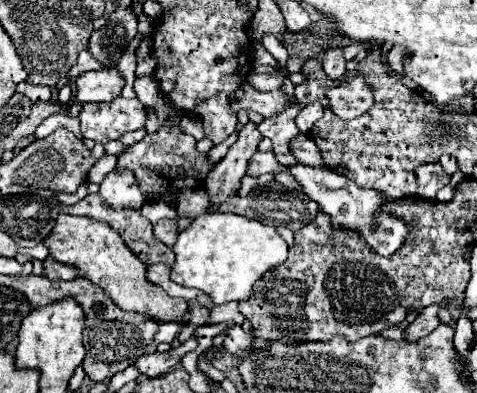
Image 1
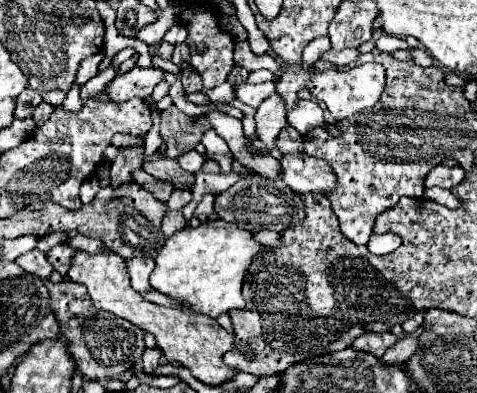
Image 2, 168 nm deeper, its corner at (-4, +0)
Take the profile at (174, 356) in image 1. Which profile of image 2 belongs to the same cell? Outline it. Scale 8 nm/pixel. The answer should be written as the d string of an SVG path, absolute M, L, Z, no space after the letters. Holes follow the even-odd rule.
M158 348L146 349L144 355L142 355L142 365L146 373L152 373L157 367L159 367L159 361L162 356L162 352Z

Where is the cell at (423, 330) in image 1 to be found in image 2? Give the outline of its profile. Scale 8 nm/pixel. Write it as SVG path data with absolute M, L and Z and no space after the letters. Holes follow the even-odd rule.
M406 337L406 339L398 339L392 347L388 347L388 351L384 353L384 357L380 357L380 361L384 361L386 365L396 365L396 363L404 363L418 347L418 341L414 337Z

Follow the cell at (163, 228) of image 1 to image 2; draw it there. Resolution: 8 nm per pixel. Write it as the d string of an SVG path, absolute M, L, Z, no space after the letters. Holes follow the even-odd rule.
M168 211L168 213L164 215L164 219L162 219L162 233L164 233L166 237L174 235L176 231L180 231L180 229L184 229L184 227L186 227L186 219L184 219L182 211Z

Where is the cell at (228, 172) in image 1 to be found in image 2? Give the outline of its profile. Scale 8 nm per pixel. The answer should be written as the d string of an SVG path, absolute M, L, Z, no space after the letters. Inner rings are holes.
M274 93L256 109L256 133L268 151L276 147L272 139L278 137L282 127L286 127L286 107L282 95Z

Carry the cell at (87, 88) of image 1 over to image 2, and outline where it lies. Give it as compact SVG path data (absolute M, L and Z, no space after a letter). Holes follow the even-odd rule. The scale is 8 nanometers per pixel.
M134 67L132 71L128 71L124 75L116 75L116 79L112 79L106 85L106 93L116 103L128 101L128 99L134 99L134 97L146 99L146 97L152 95L152 89L160 81L164 81L164 71L162 69Z

